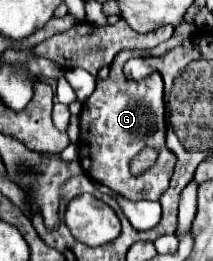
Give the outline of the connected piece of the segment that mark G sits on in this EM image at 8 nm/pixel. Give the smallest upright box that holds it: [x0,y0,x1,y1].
[79,22,195,202]

